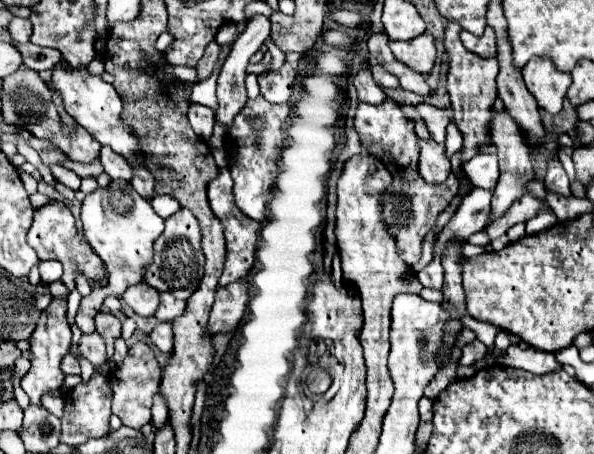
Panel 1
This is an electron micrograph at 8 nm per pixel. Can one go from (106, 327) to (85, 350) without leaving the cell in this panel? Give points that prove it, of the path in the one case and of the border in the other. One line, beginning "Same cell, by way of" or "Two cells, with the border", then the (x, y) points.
Two cells, with the border (95, 331), (98, 334), (100, 334), (100, 336), (102, 336), (102, 338), (104, 339), (108, 358), (107, 362), (109, 364)

